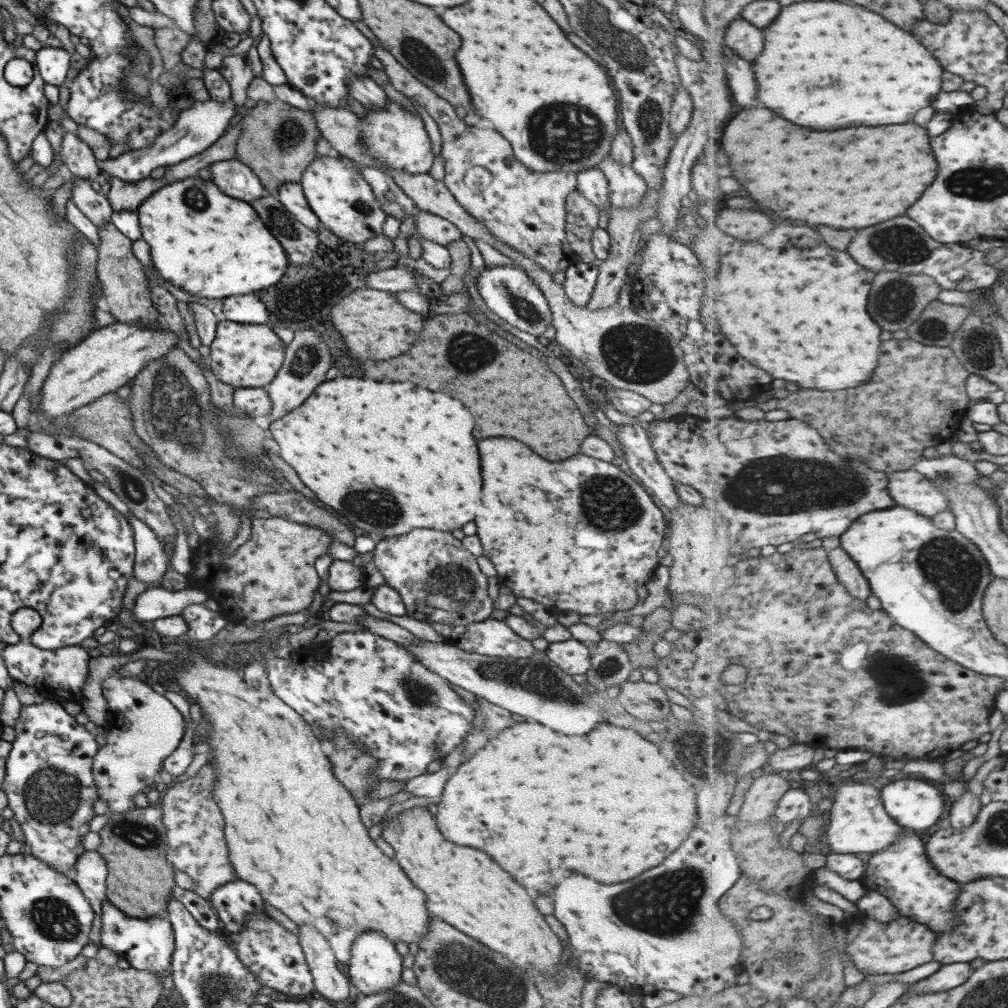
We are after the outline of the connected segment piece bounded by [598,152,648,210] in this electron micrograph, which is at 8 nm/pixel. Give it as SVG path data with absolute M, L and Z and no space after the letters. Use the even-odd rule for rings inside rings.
M608 152L606 158L598 164L598 168L608 179L609 199L613 208L638 210L640 206L644 206L648 186L630 164L621 166L620 162L614 162L610 158Z

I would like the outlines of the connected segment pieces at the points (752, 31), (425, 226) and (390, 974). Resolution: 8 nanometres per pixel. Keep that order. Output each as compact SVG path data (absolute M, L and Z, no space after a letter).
M736 20L728 28L727 47L736 50L746 60L756 60L766 50L764 30L756 28L748 20Z
M417 210L414 227L419 237L448 246L451 242L462 239L463 232L450 220L432 212Z
M378 930L364 932L352 944L352 956L348 960L350 982L365 995L378 995L394 990L401 980L402 956L397 952L396 945Z

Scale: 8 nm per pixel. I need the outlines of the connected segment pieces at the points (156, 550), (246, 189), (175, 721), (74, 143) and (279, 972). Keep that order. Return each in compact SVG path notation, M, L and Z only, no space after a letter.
M133 514L126 517L135 537L135 562L133 565L135 577L142 583L164 582L168 575L168 556L165 548L158 541L156 534Z
M237 158L212 162L208 167L212 180L224 194L244 202L254 202L267 194L259 176Z
M115 670L102 679L102 694L108 702L108 718L103 724L103 728L108 730L106 743L99 746L98 752L92 761L92 776L96 782L97 796L108 804L108 811L102 815L94 815L89 822L90 831L100 832L106 824L106 820L112 814L124 814L128 810L137 808L134 798L143 793L146 786L156 783L159 778L162 762L178 748L184 736L186 720L176 707L164 697L164 695L154 691L146 682L140 681L137 677L122 676L119 670Z
M65 130L61 143L61 160L68 170L83 179L101 180L101 170L98 159L92 149L76 133Z
M252 914L248 918L248 922L244 924L244 930L242 932L230 932L231 933L231 945L232 949L238 953L238 959L250 969L250 972L254 973L258 977L258 981L262 983L262 988L268 986L273 988L275 991L292 996L311 996L314 992L313 976L309 970L309 966L305 959L302 947L300 946L299 940L296 934L276 922L274 918L271 918L268 914Z

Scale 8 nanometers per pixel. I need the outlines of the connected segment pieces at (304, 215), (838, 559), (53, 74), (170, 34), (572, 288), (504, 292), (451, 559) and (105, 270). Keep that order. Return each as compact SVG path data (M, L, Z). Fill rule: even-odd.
M299 182L280 184L277 192L276 198L288 208L288 211L296 217L297 221L300 221L313 231L317 231L320 228L320 219L310 208Z
M843 547L829 550L829 555L839 574L839 580L847 586L853 596L868 600L870 596L875 595L871 581L864 575L862 567Z
M42 48L35 55L36 72L45 84L59 87L66 81L71 60L71 55L63 48Z
M176 27L156 28L154 32L155 44L164 63L164 73L167 73L182 61L181 53L191 41L192 36Z
M579 260L565 270L563 287L574 306L586 307L597 283L598 267Z
M512 264L484 265L478 275L476 288L480 298L490 310L504 322L516 326L522 332L542 338L548 325L552 325L550 306L538 285L526 274L524 269Z
M416 528L410 530L407 534L401 536L392 536L391 538L382 538L377 540L374 548L373 561L376 568L380 570L387 586L398 591L402 602L407 606L407 615L427 623L444 623L452 628L464 626L470 623L482 622L490 617L493 611L493 600L488 595L488 580L478 563L476 557L469 554L460 540L457 540L450 532L441 532L440 530L428 530ZM444 566L462 566L468 570L468 574L474 580L474 593L472 598L466 603L464 610L445 611L444 609L434 608L426 604L426 584L432 576L436 568L444 568Z
M105 223L104 227L98 227L96 232L100 236L98 244L97 278L100 280L103 295L106 296L110 313L116 321L121 323L134 323L138 326L162 327L161 321L152 298L150 298L150 284L146 278L144 266L132 252L133 240L130 240L123 232L120 232L114 224Z

